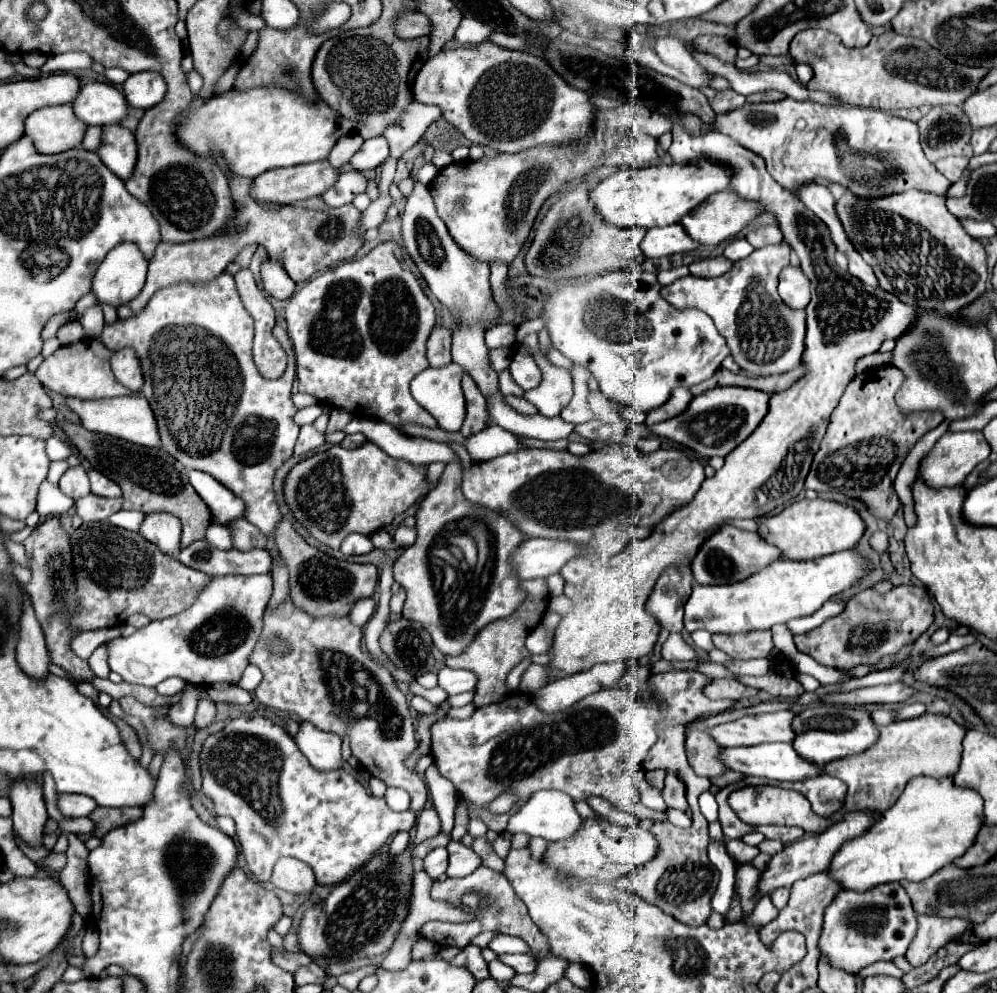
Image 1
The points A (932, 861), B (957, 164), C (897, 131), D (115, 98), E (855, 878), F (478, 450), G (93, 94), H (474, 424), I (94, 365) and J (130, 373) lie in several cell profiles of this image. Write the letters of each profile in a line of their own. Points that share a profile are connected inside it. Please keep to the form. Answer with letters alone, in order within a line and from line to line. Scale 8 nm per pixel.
A E
B
C
D G
F
H
I
J

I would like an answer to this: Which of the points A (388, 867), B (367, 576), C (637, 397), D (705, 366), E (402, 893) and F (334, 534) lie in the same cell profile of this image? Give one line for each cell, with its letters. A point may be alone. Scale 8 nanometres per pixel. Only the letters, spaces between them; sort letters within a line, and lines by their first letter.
A E
B
C D
F

